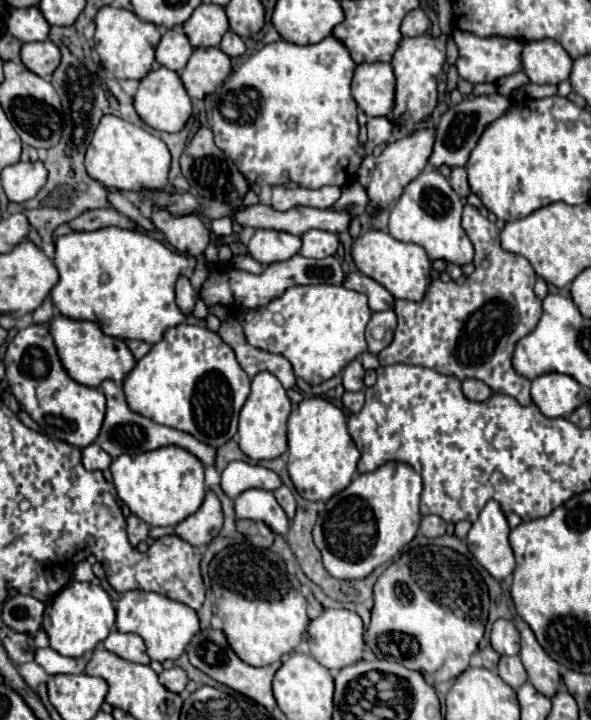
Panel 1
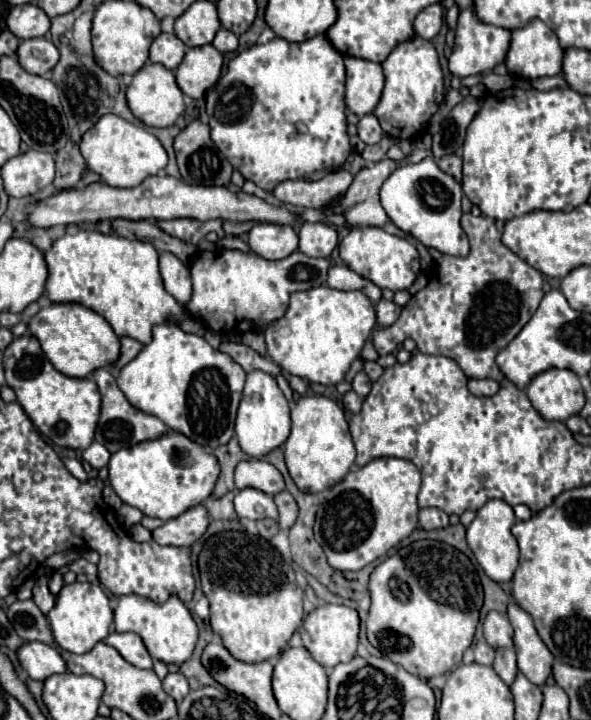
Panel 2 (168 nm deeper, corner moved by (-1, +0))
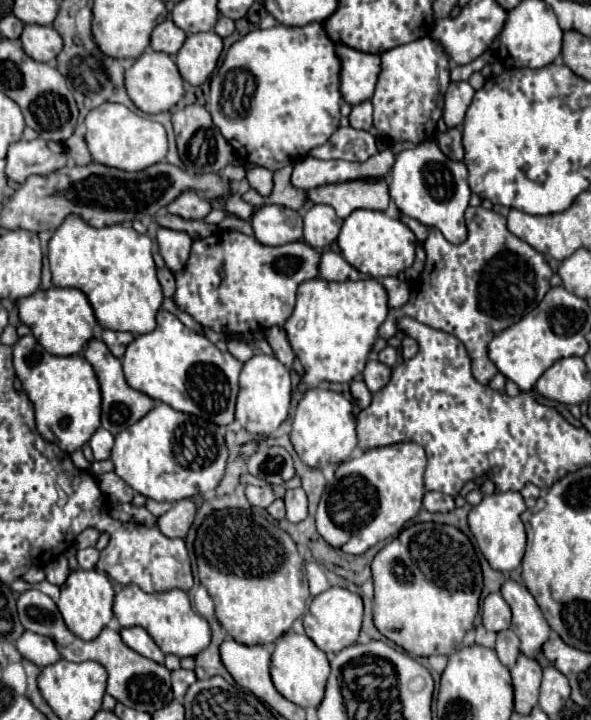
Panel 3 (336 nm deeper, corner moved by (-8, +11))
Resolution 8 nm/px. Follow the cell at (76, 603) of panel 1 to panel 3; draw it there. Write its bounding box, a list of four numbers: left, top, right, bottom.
[58,569,114,641]

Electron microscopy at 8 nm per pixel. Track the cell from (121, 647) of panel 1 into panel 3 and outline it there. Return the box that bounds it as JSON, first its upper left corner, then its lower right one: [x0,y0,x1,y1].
[120,627,164,663]

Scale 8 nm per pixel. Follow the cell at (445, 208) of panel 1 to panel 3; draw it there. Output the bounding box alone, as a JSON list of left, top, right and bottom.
[388,141,470,243]

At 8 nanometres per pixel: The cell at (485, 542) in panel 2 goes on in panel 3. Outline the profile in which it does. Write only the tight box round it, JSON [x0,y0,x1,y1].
[468,491,526,571]

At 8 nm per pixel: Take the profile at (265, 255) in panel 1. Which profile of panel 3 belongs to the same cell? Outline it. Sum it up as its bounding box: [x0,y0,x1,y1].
[252,205,302,245]

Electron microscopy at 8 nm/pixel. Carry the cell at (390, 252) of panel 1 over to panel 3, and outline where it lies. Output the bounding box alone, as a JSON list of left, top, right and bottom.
[338,209,416,277]

